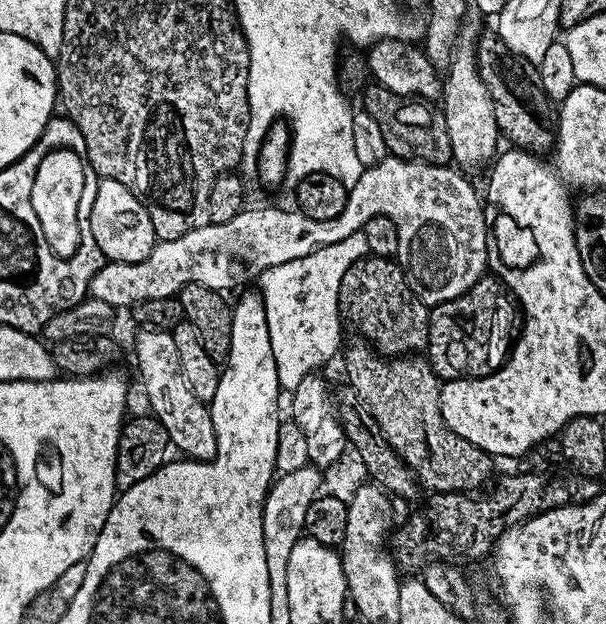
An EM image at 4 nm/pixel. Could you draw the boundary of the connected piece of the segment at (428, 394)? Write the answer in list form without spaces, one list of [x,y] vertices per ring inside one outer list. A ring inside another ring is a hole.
[[[355,334],[352,337],[343,348],[350,391],[355,392],[369,414],[373,414],[373,422],[381,426],[381,434],[385,434],[389,446],[399,455],[400,461],[410,468],[416,481],[422,487],[424,484],[432,488],[435,494],[471,494],[479,490],[475,488],[483,483],[486,485],[492,479],[493,457],[449,430],[441,414],[441,381],[432,370],[431,361],[419,354],[384,356],[376,352],[362,336]]]

